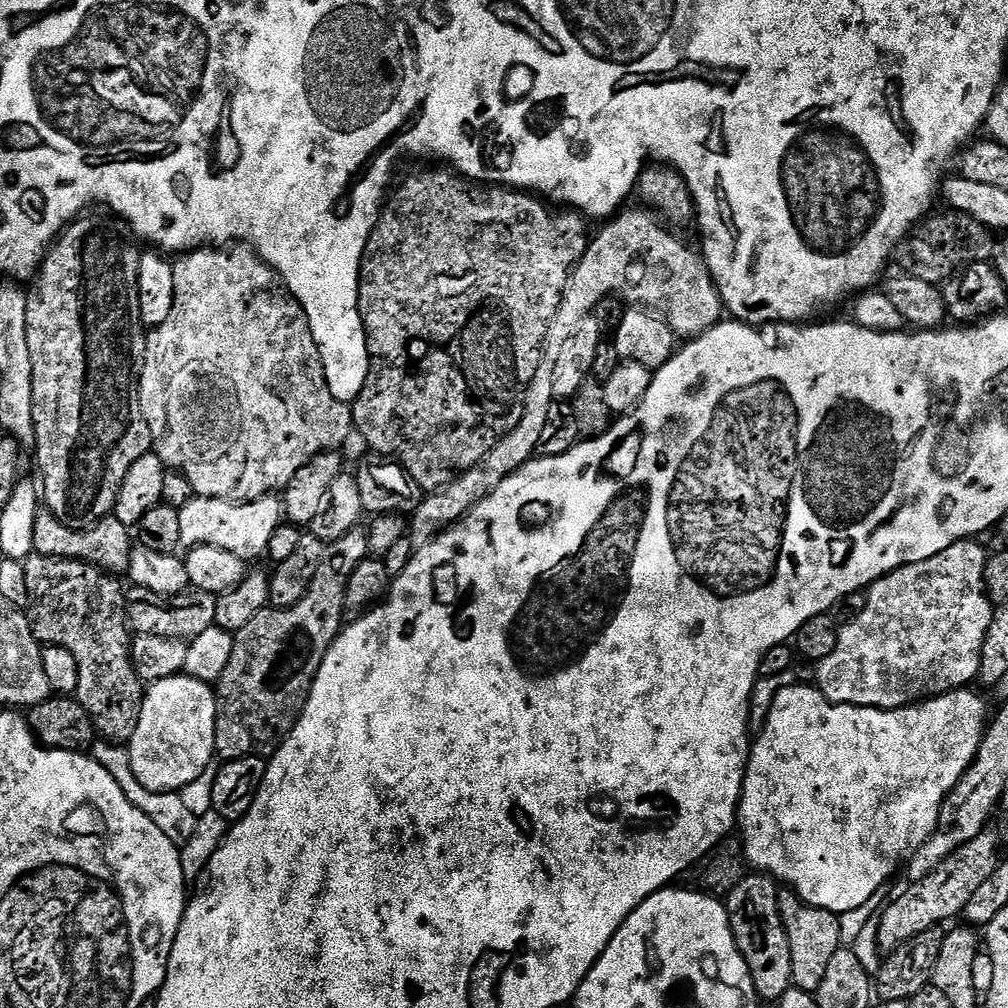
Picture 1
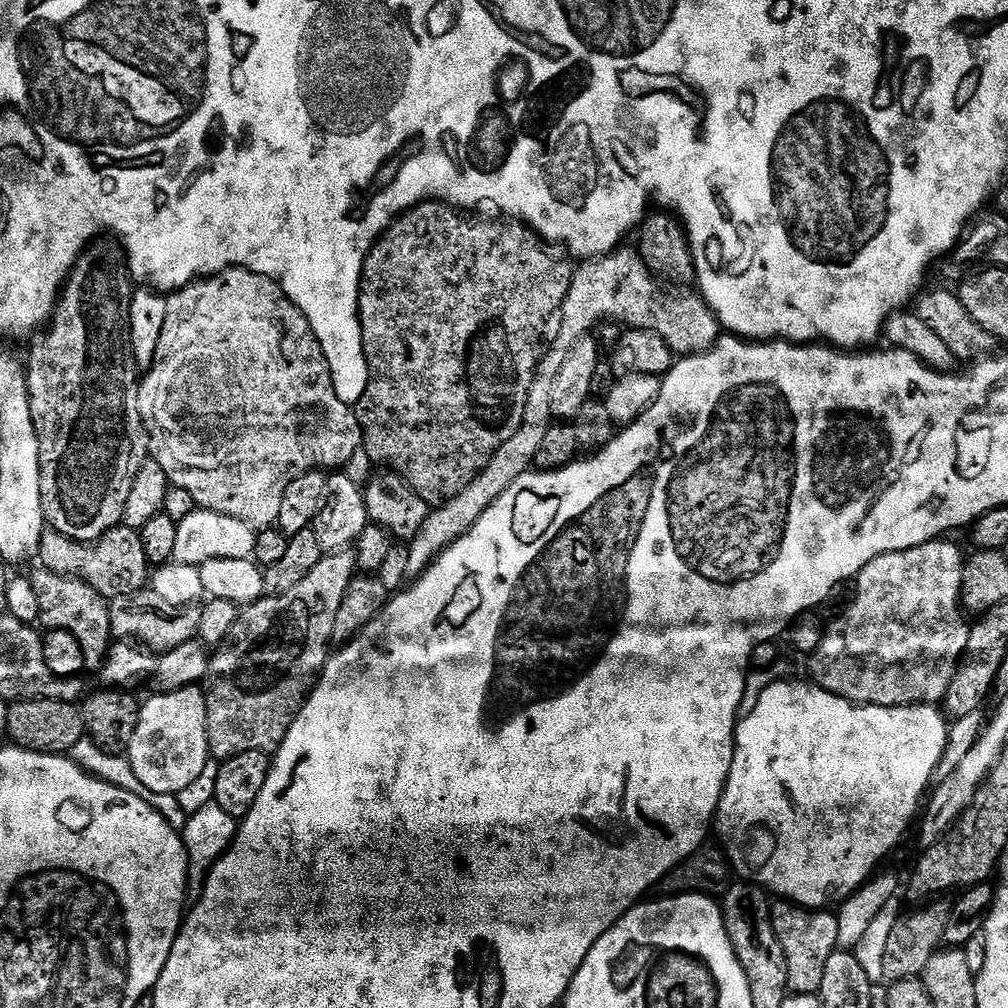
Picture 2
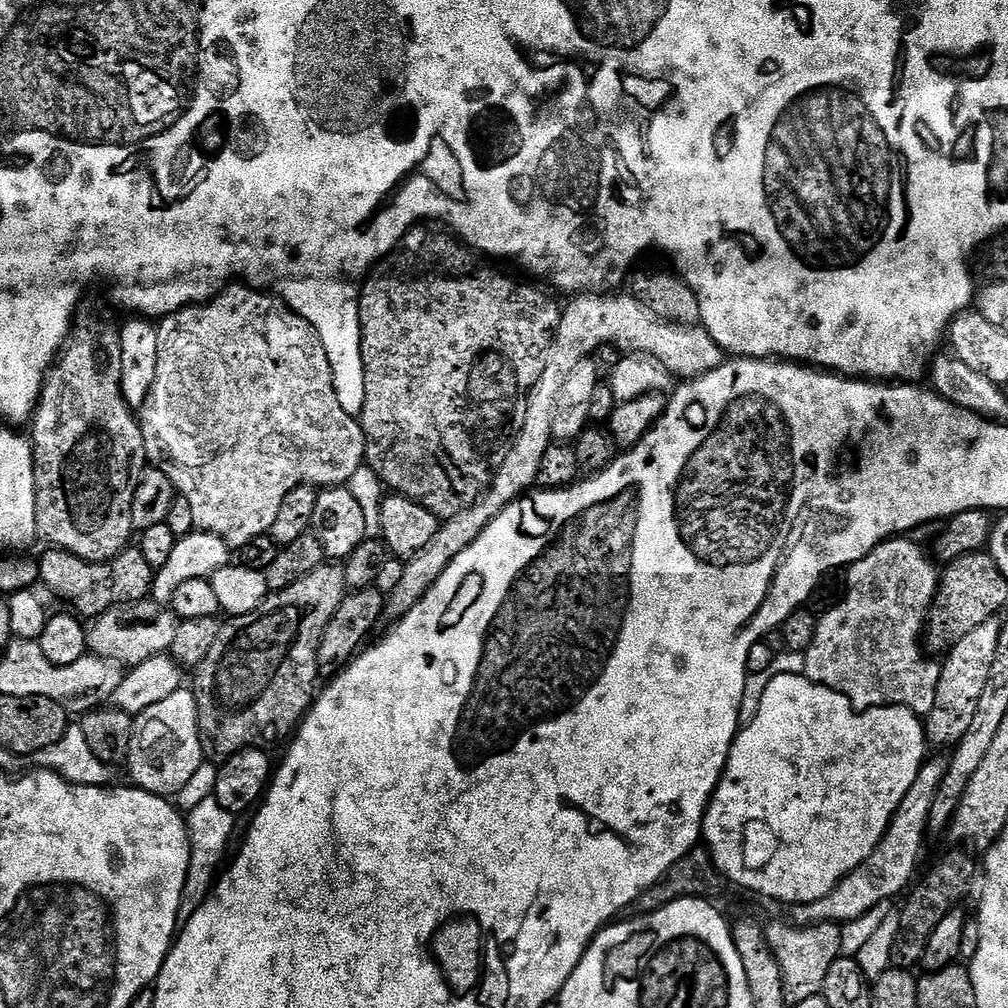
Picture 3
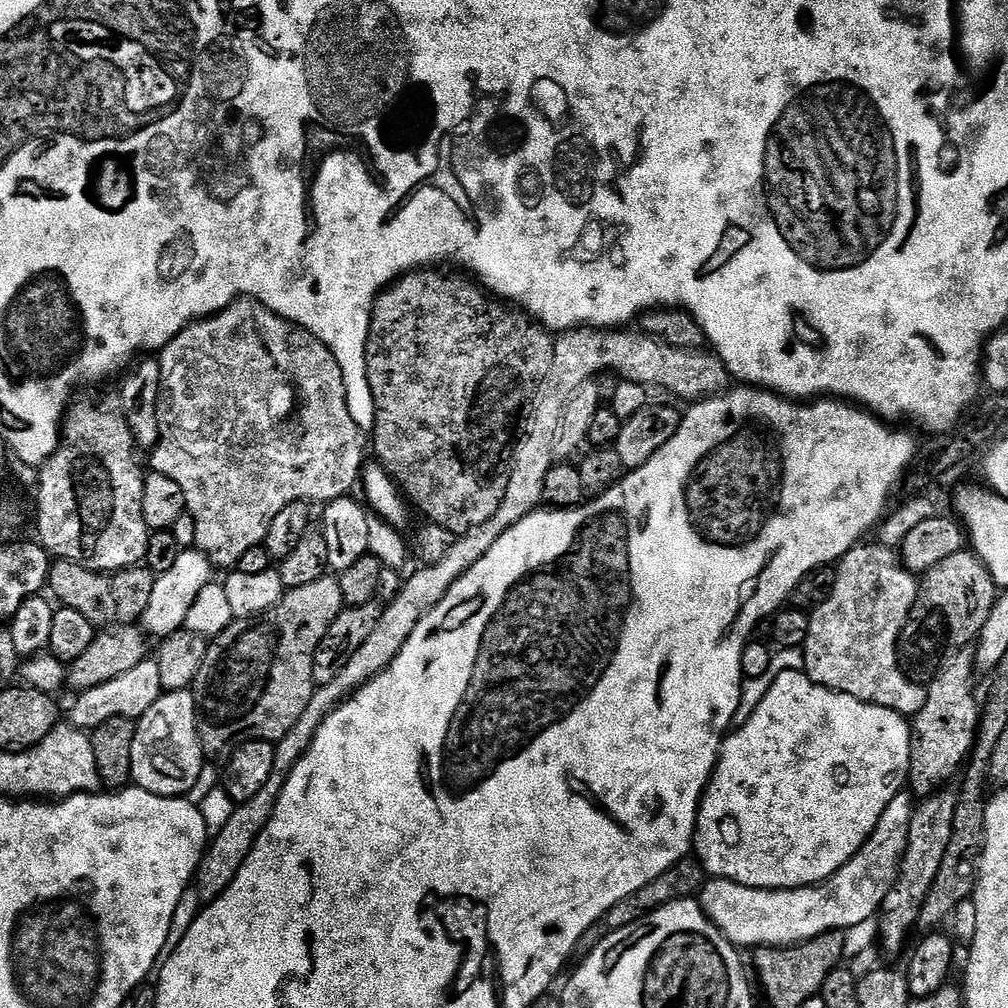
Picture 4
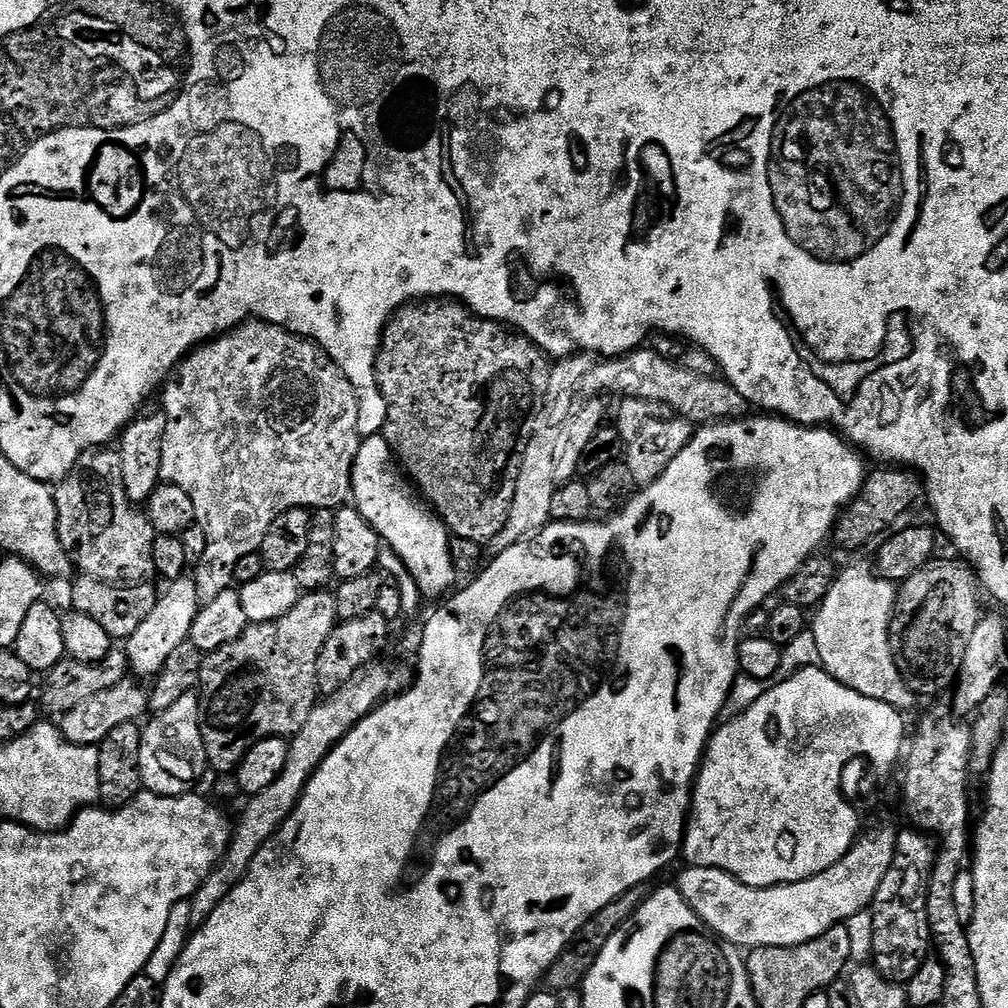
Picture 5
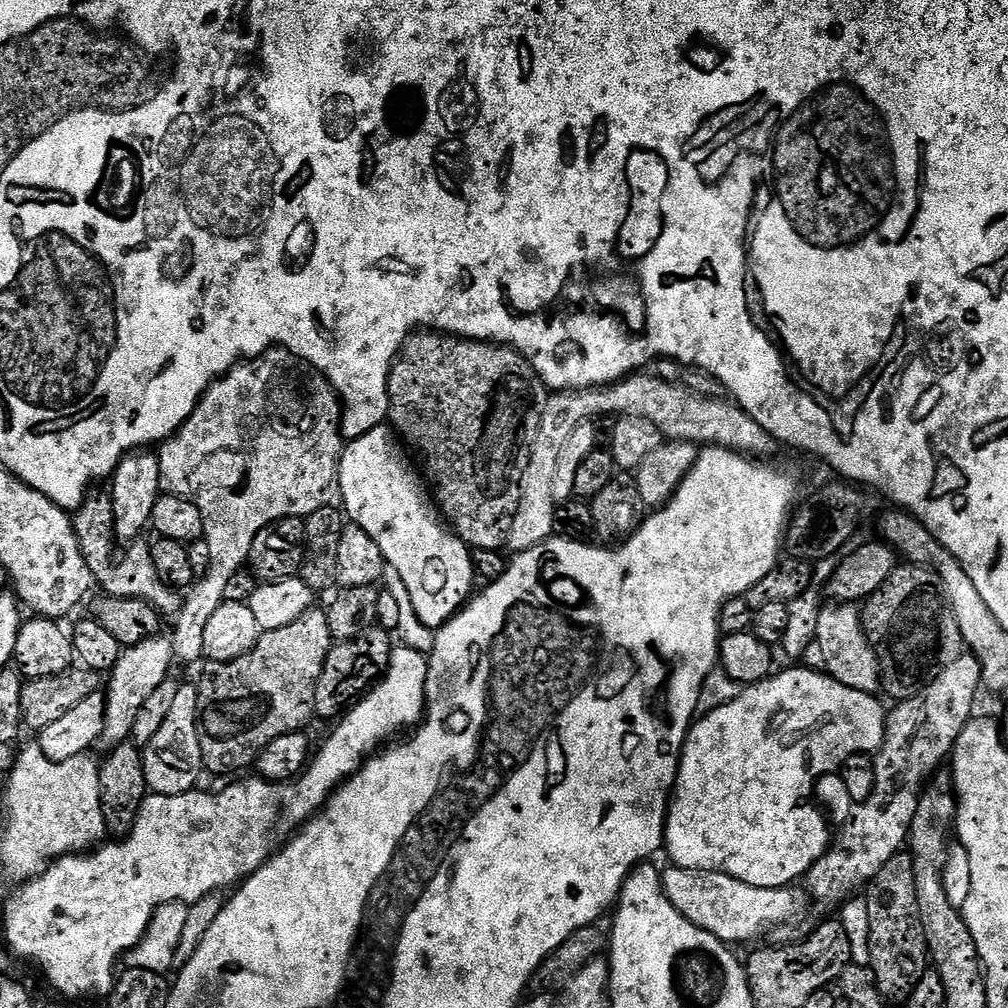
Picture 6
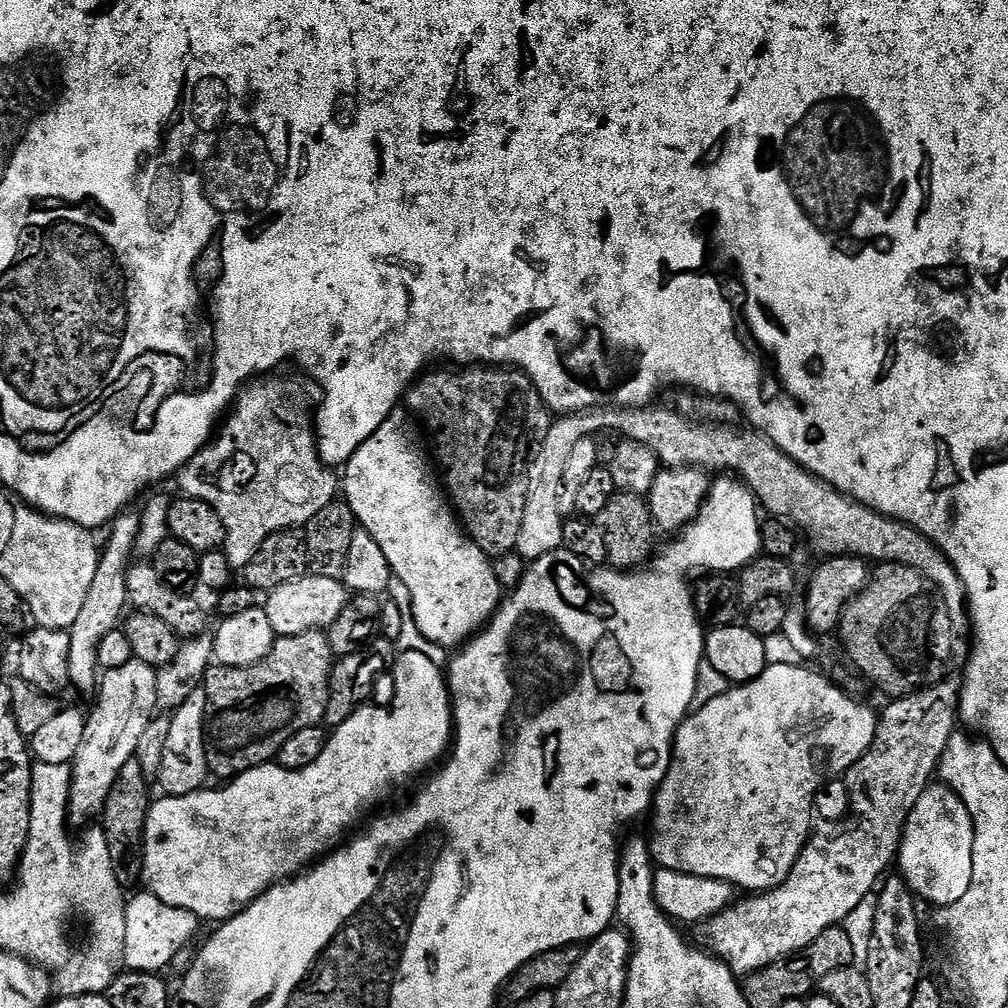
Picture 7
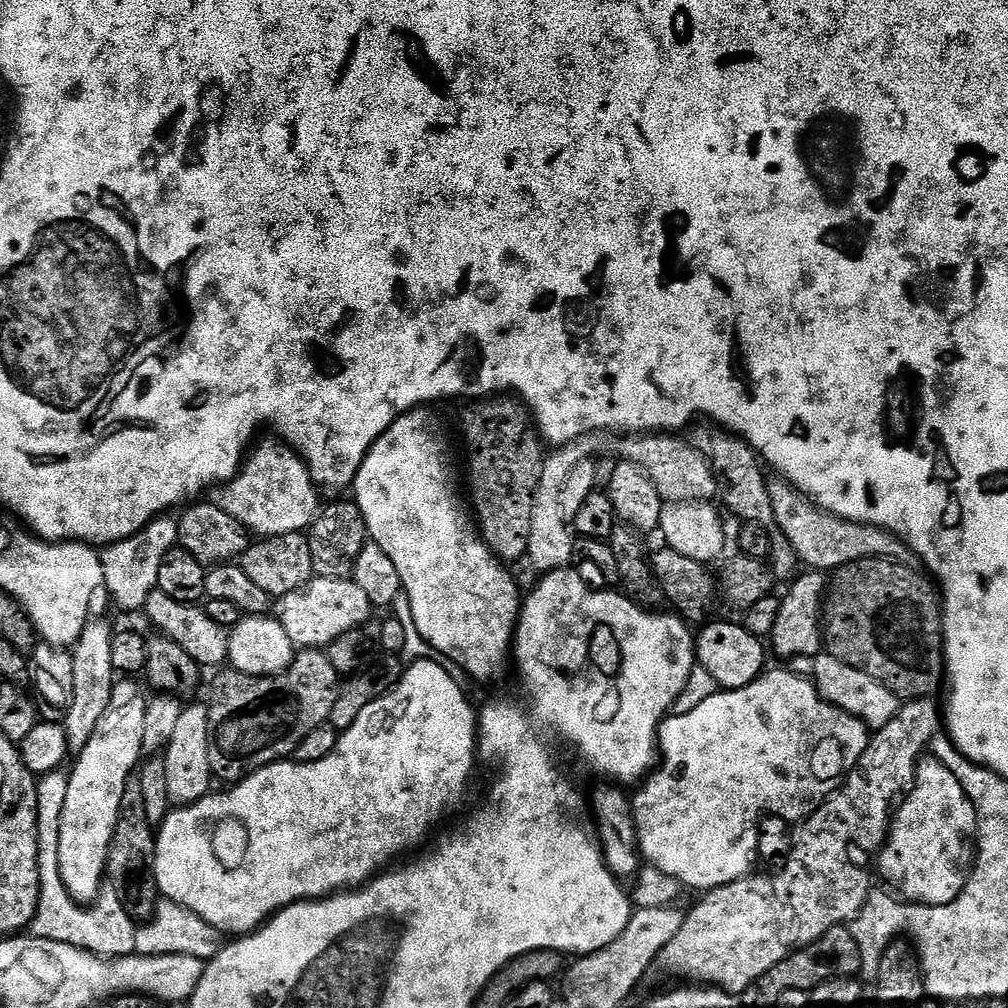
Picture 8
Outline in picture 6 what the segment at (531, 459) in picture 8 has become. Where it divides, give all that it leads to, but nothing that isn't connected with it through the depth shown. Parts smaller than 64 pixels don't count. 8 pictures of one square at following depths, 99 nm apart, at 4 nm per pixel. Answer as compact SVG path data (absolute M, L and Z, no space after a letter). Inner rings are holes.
M420 330L408 337L408 341L400 350L400 355L392 363L392 369L388 375L388 420L391 427L398 433L399 439L413 453L416 451L420 455L419 463L422 465L422 475L432 493L435 507L441 517L450 525L452 531L468 545L469 549L485 548L486 551L492 552L495 548L503 549L507 545L510 526L514 526L514 518L520 509L524 473L528 471L532 448L538 438L539 430L543 426L549 399L550 389L542 382L542 378L536 373L531 362L515 348L503 344L466 340L462 336L449 336L435 330Z

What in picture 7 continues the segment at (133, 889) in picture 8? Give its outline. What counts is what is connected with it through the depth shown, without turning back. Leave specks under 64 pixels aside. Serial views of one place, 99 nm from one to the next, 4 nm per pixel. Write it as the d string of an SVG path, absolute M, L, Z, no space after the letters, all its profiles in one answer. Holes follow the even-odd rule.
M133 758L126 762L126 766L122 766L118 778L114 778L114 786L104 803L102 827L106 834L106 846L110 846L110 858L114 862L116 876L124 886L139 881L144 870L144 831L150 807L148 784L150 777L142 774L142 766L138 766Z

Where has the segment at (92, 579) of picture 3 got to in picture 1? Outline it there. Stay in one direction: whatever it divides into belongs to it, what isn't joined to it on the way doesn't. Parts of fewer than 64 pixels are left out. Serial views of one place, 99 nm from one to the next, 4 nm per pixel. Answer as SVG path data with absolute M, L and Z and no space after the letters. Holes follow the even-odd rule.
M40 510L34 522L32 551L38 556L57 556L63 560L84 560L95 568L109 574L127 573L130 554L134 547L133 533L114 514L109 514L91 526L69 526L63 524L50 511Z

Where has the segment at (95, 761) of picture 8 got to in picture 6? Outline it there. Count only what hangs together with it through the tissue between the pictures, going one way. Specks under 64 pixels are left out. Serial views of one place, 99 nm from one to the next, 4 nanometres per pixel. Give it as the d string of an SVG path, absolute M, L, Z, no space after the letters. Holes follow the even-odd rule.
M157 634L134 646L136 664L121 662L116 664L106 680L106 707L104 709L104 729L99 743L105 744L105 749L111 750L125 743L134 730L134 722L142 706L154 690L166 679L169 679L170 666L174 664L174 650L171 637Z

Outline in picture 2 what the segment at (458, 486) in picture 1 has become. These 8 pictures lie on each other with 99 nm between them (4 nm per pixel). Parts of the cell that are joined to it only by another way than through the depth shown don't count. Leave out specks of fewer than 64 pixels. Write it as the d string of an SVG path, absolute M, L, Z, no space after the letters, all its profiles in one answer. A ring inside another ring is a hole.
M545 355L541 359L537 369L534 382L530 386L530 394L526 402L526 414L520 429L510 438L510 442L502 442L502 446L490 458L490 462L470 482L470 486L462 489L457 496L450 501L433 507L428 513L426 522L422 522L422 530L407 545L408 568L412 574L419 574L452 543L454 531L452 532L452 520L460 527L460 530L467 530L483 514L489 506L520 477L523 472L529 471L534 465L534 454L538 454L538 446L546 430L552 427L554 417L551 412L550 390L554 386L555 376L559 372L561 357Z

